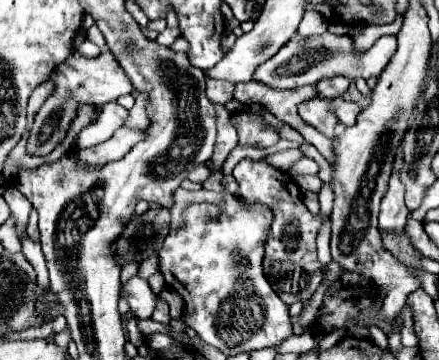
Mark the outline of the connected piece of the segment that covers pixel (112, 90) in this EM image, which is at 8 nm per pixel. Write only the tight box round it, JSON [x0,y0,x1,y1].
[26,50,134,156]

